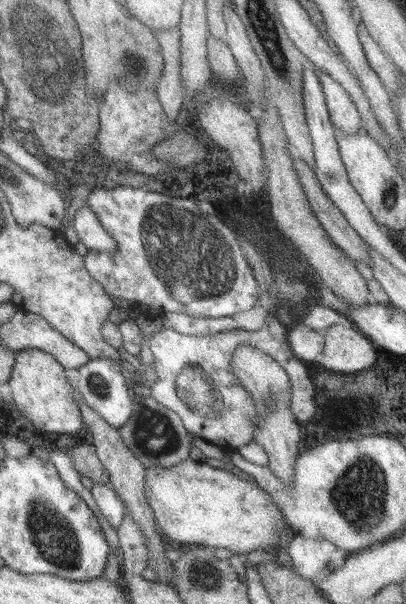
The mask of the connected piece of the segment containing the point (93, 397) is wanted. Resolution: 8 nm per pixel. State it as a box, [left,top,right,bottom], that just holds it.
[73,358,133,428]

